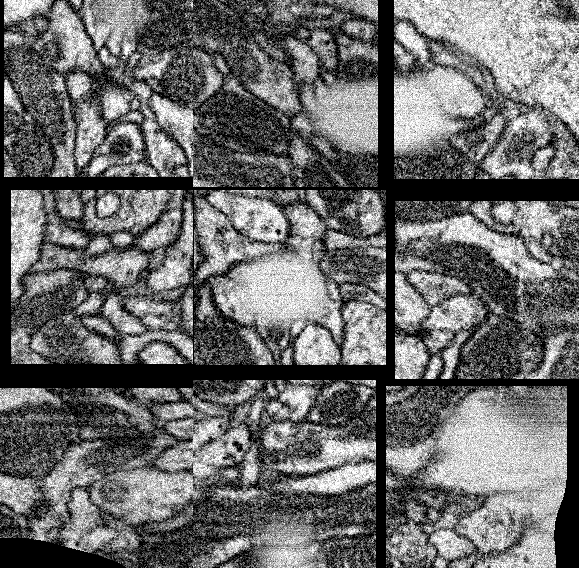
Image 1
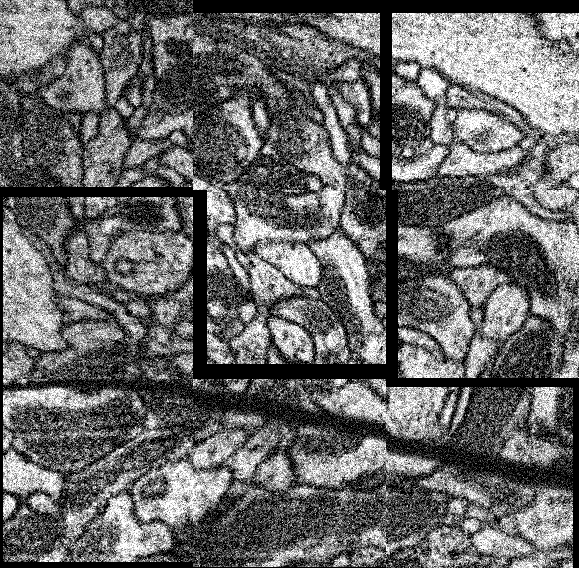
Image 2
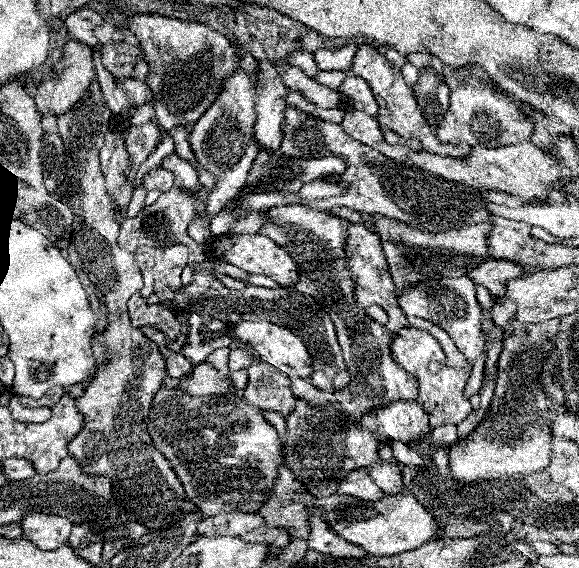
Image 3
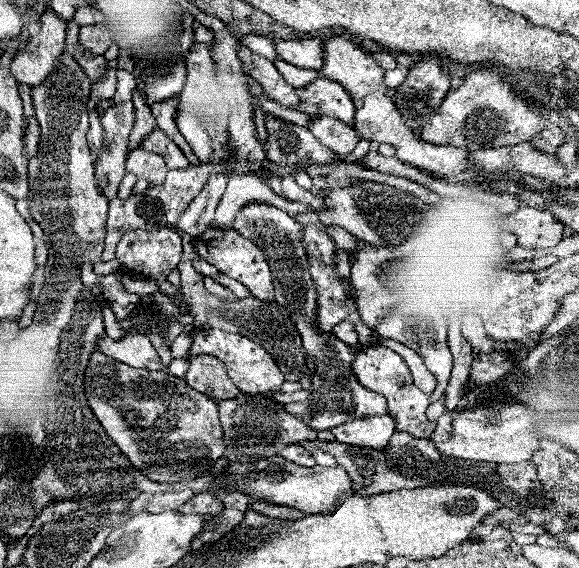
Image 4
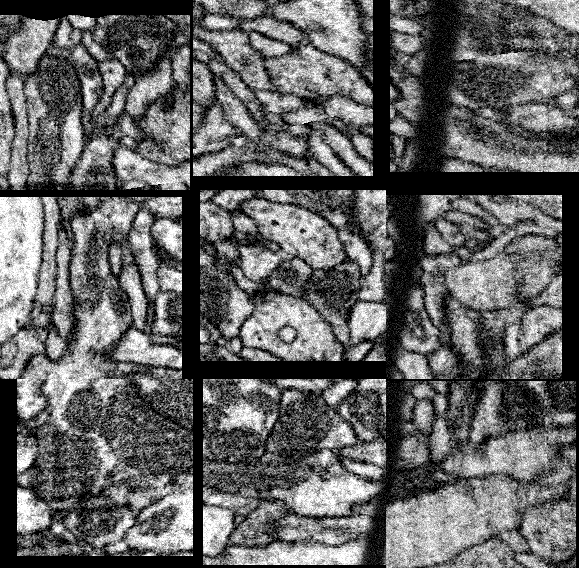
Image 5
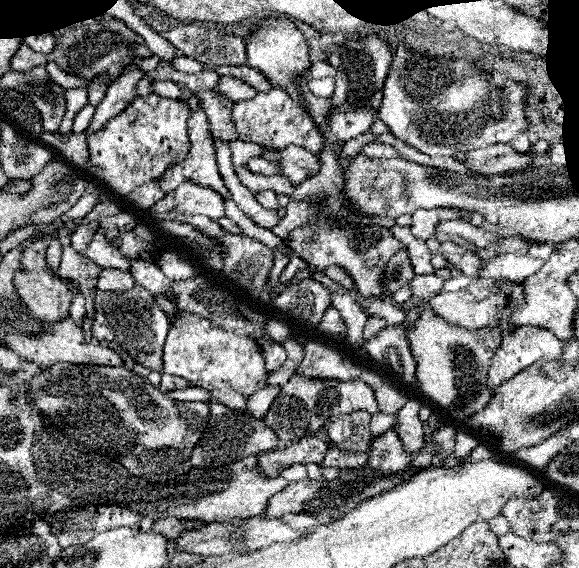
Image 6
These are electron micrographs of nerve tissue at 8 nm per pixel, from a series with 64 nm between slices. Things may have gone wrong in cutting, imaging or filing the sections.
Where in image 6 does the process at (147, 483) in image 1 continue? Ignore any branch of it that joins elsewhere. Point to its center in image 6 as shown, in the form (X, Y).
(114, 558)

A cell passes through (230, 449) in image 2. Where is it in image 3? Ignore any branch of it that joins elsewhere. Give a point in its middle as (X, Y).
(222, 525)

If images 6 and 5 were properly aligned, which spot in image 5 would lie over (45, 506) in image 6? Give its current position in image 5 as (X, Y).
(115, 477)

